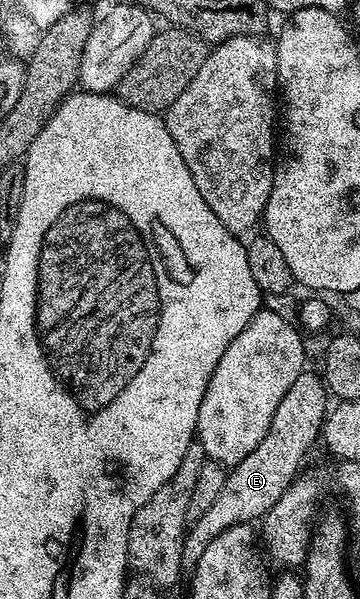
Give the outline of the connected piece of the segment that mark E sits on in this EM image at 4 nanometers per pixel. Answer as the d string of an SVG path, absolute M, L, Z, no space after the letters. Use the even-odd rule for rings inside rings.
M303 372L296 376L292 388L284 392L284 400L276 408L276 416L272 416L272 424L268 424L268 432L244 460L229 467L224 488L216 501L208 507L208 512L200 516L200 520L189 523L184 544L182 545L182 569L193 572L200 556L204 556L204 548L212 544L216 536L220 536L232 526L253 523L266 517L266 513L288 492L288 488L299 477L303 469L302 460L310 450L310 445L319 439L322 423L326 421L328 391L321 373ZM255 518L255 520L253 519Z

